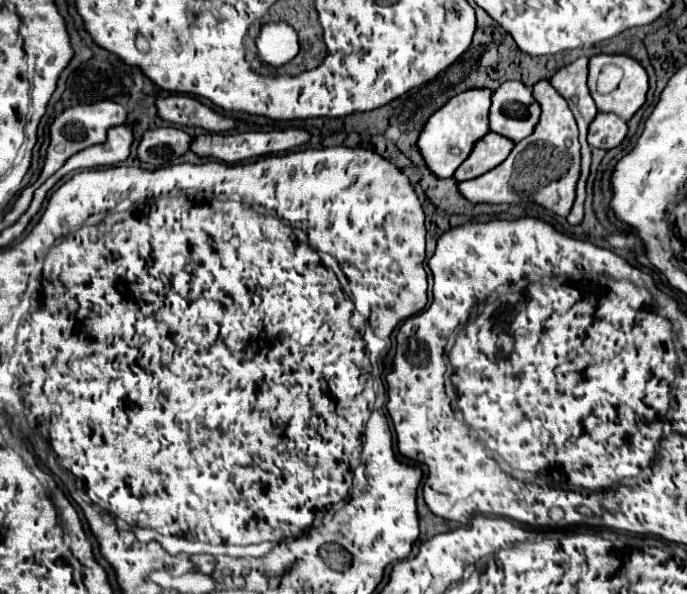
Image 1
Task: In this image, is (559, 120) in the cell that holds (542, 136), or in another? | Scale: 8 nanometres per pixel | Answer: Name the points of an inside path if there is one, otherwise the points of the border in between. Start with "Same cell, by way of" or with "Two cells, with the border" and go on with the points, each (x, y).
Same cell, by way of (552, 125)

